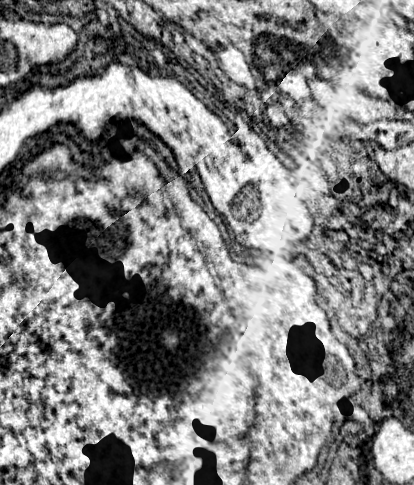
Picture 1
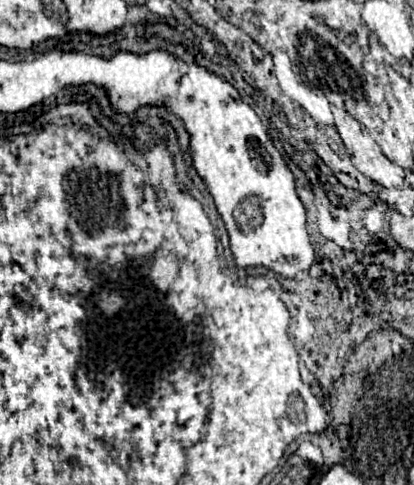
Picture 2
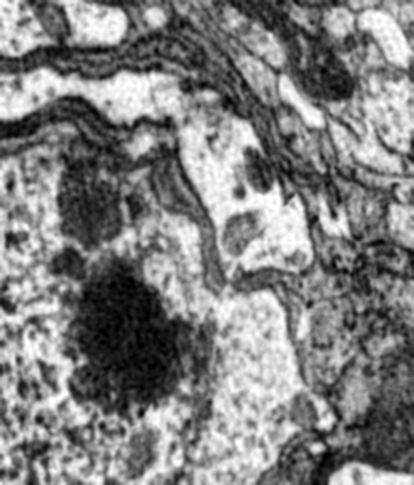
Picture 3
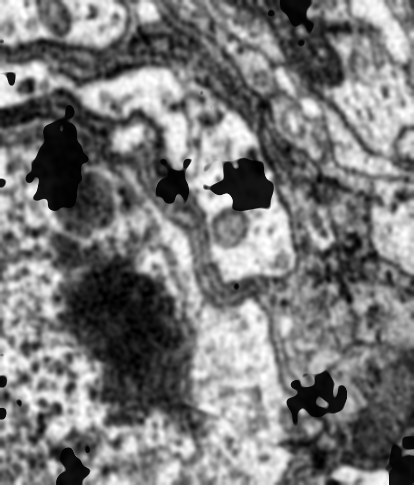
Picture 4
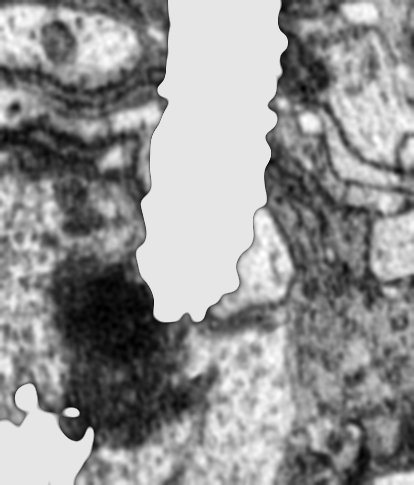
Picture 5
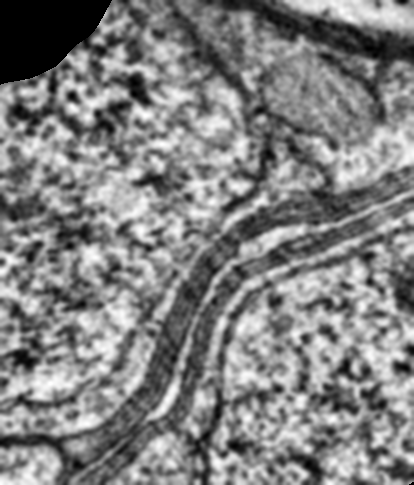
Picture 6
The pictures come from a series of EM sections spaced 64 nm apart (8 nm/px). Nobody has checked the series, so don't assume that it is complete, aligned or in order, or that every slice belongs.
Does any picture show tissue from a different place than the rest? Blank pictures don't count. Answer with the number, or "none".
6

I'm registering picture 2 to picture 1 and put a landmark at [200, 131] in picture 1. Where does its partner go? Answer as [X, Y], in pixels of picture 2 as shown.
[231, 115]

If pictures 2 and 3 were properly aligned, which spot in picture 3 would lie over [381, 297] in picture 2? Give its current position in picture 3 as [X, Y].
[382, 290]

